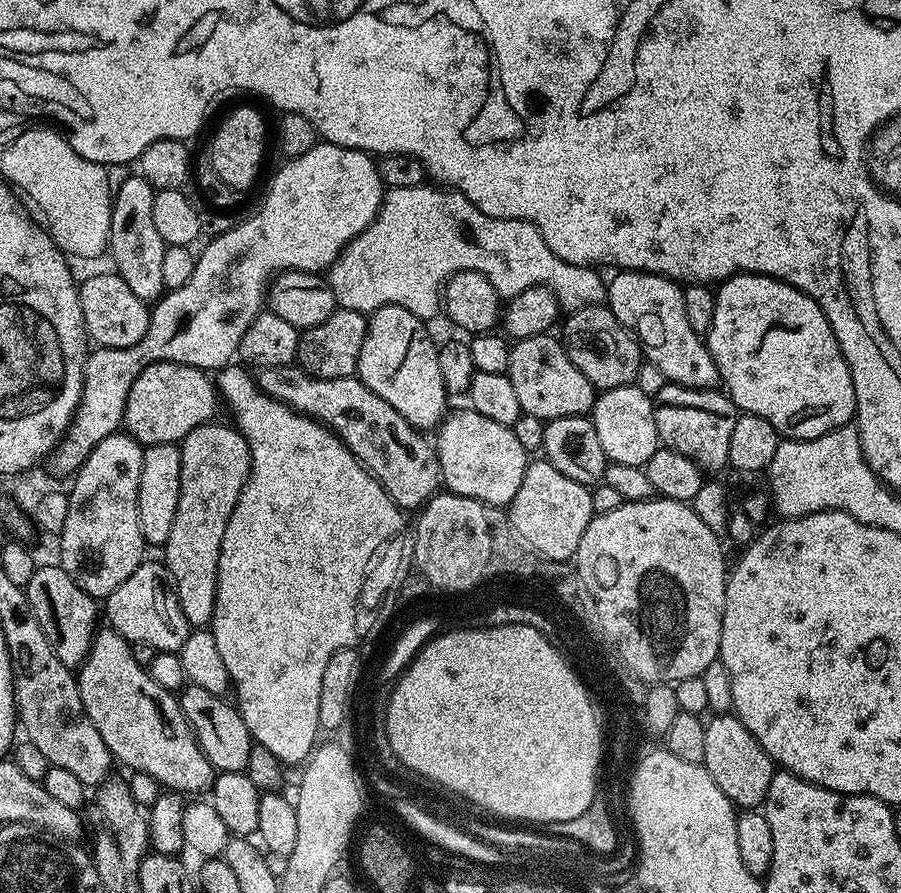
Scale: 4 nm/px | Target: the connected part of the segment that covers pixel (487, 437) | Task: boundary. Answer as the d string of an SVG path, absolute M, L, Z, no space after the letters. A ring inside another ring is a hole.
M470 406L463 407L457 412L449 411L434 436L443 487L459 496L474 498L483 505L507 506L512 503L514 494L518 494L518 486L522 486L530 454L522 442L518 442L511 428L490 418L482 418L482 414Z

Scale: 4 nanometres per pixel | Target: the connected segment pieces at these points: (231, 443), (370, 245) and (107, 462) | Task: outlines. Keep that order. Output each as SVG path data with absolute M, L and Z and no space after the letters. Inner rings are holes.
M209 422L190 430L179 443L182 482L178 510L174 510L174 526L170 526L167 542L162 546L162 560L176 589L179 606L194 628L211 623L217 592L218 554L226 522L230 522L230 514L234 514L238 494L242 494L242 486L246 486L252 465L248 439L239 428L216 423Z
M443 186L428 187L387 189L374 222L370 222L362 234L358 234L346 245L332 267L327 269L326 279L339 307L371 314L382 306L393 304L410 310L410 314L428 322L435 312L441 311L445 284L454 273L466 270L474 270L485 276L504 298L517 296L522 294L522 290L530 290L530 286L540 284L556 295L565 313L605 303L605 277L600 277L595 267L571 264L558 258L558 254L546 246L542 234L538 234L530 222L482 214L482 210L478 210L478 206L474 206L474 202L466 199L461 192Z
M124 430L102 438L102 442L90 450L90 458L86 458L74 474L72 491L68 493L70 510L66 513L66 526L58 534L58 562L82 590L97 600L107 599L145 559L144 535L138 526L138 478L142 478L144 450L145 445L138 443Z

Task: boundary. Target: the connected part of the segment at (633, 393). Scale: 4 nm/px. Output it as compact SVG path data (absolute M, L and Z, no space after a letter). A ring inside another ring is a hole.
M636 384L603 389L596 397L590 418L594 422L594 430L598 430L602 450L613 464L643 468L650 454L661 447L658 426L654 426L653 397L644 393Z

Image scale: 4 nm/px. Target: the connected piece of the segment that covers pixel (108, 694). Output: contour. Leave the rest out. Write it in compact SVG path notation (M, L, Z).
M104 626L97 631L96 637L92 640L92 645L88 651L88 656L84 659L83 664L78 669L78 679L80 682L80 697L82 698L82 706L86 710L86 714L90 718L90 722L94 726L94 730L98 730L98 734L102 734L102 742L106 742L106 746L113 754L117 761L120 760L132 772L141 772L142 774L150 774L150 778L154 778L165 789L178 792L181 794L189 794L188 792L200 792L196 794L204 794L211 789L214 779L214 769L210 761L206 758L206 754L202 754L202 750L198 746L196 736L192 732L192 727L186 722L186 718L180 709L180 701L173 693L166 691L162 686L158 686L158 682L154 682L154 678L150 678L147 667L139 664L132 653L132 645L124 640L110 626Z

